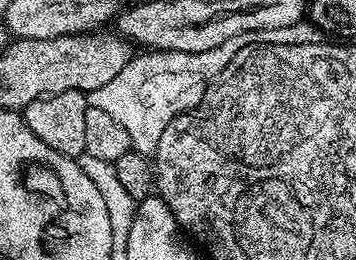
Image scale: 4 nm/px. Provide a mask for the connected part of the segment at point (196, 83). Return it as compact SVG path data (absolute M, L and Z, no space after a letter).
M309 22L280 26L280 30L260 30L240 34L236 38L228 38L216 50L204 50L200 54L184 54L183 52L156 52L153 54L135 55L116 74L113 84L100 86L100 90L92 90L89 94L89 107L104 110L115 122L120 122L124 130L128 130L130 147L141 156L153 157L160 146L160 138L168 122L172 122L179 112L189 112L197 104L201 104L206 90L215 83L218 75L236 58L236 50L244 50L249 44L283 44L284 46L300 46L301 44L323 43L323 32Z

